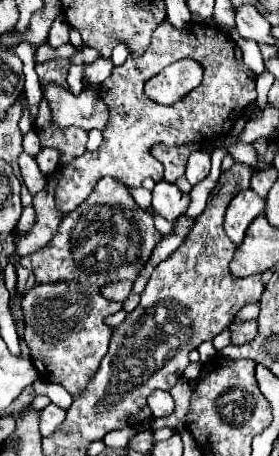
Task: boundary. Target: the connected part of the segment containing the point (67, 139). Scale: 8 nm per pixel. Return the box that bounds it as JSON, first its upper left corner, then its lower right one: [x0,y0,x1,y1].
[33,100,87,172]

